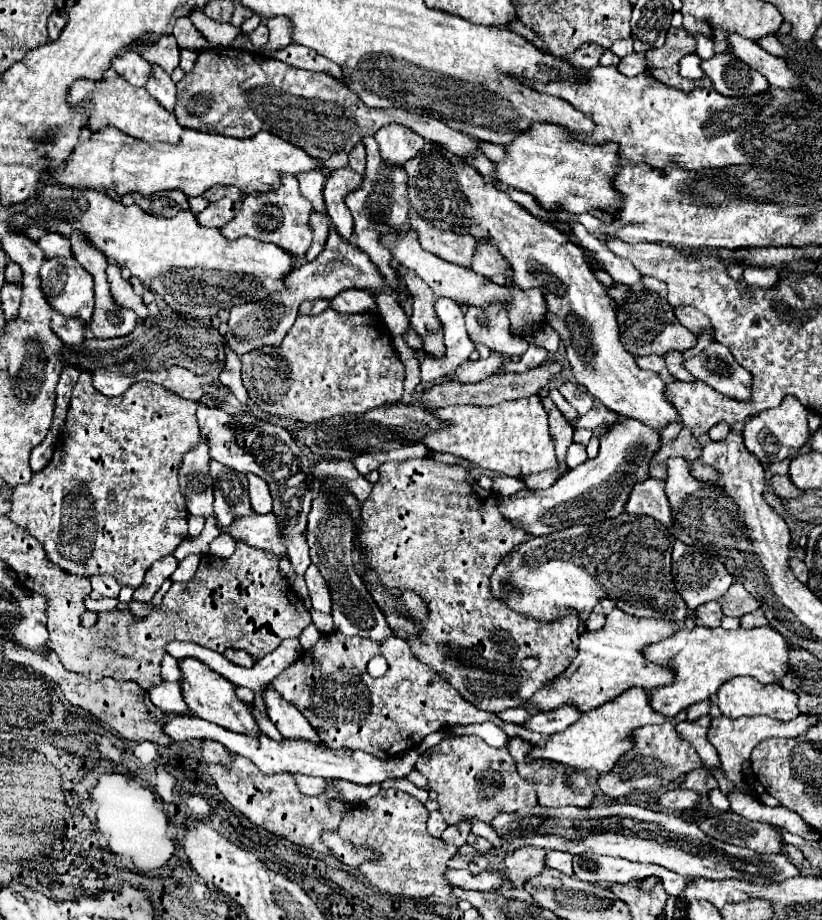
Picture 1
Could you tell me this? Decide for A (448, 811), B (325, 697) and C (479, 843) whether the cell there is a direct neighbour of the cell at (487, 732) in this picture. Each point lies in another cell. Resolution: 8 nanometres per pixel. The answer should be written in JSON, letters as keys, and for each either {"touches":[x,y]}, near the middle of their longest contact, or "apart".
{"A":{"touches":[481,739]},"B":{"touches":[484,722]},"C":"apart"}

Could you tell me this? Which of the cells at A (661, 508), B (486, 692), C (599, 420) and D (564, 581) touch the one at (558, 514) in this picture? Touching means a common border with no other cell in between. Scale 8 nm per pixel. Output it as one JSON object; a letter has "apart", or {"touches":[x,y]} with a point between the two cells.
{"A":{"touches":[631,491]},"B":{"touches":[510,521]},"C":{"touches":[613,423]},"D":{"touches":[577,525]}}

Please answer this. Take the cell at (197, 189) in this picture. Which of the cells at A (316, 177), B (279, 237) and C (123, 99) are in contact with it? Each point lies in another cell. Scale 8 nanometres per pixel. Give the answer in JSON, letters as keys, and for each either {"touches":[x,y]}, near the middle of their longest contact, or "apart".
{"A":{"touches":[307,171]},"B":{"touches":[269,190]},"C":{"touches":[137,138]}}

